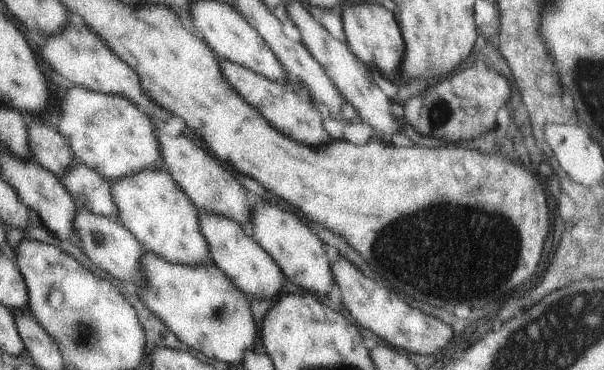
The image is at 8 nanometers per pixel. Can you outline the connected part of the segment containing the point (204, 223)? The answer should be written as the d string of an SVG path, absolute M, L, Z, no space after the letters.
M206 210L198 212L198 226L210 248L210 260L224 272L224 276L229 278L234 286L256 302L264 298L276 301L281 296L285 280L283 270L280 270L280 266L270 258L266 250L262 250L262 246L258 246L258 242L252 240L248 228L240 226L236 220Z

